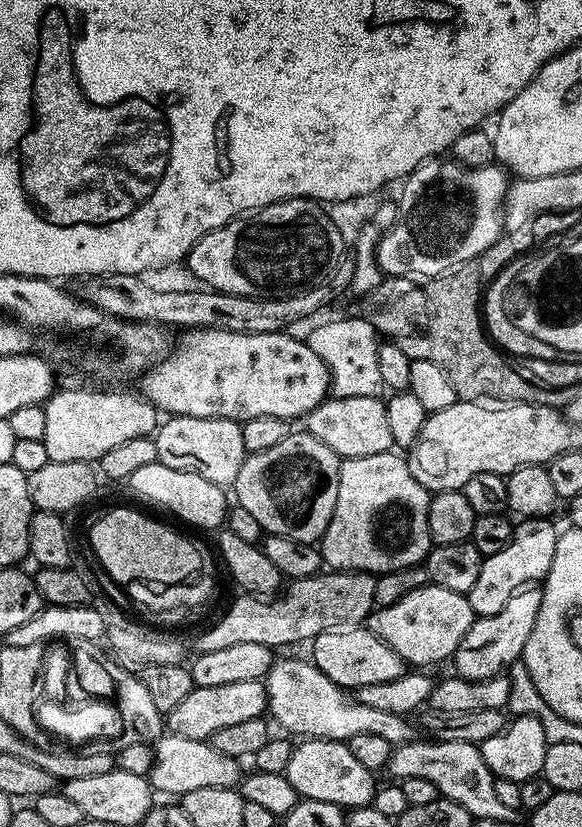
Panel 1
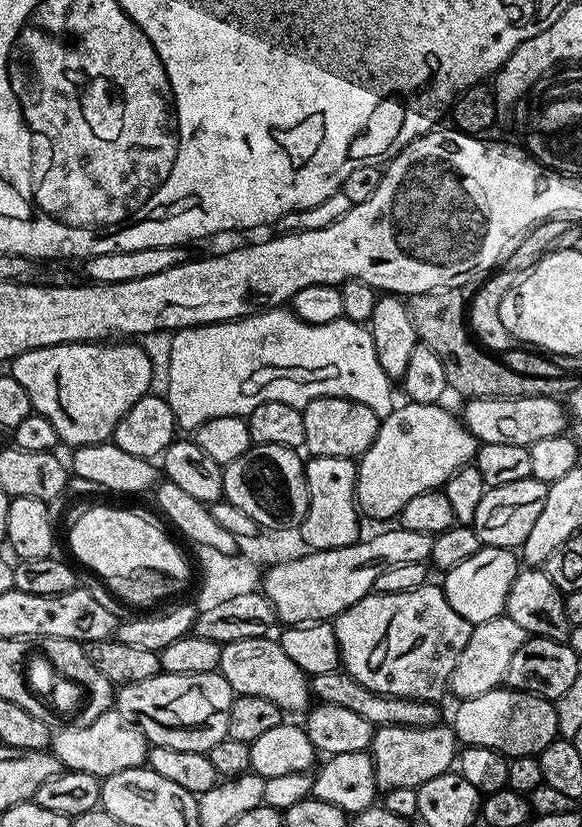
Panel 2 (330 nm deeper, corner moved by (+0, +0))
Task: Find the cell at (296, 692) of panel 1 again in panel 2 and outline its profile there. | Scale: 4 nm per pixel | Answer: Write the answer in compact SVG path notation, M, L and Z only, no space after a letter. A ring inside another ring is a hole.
M263 636L262 638L242 638L222 647L222 658L218 669L221 676L230 682L236 696L270 698L285 713L303 713L310 704L310 680L304 671L294 666L294 661L282 650L279 639Z

